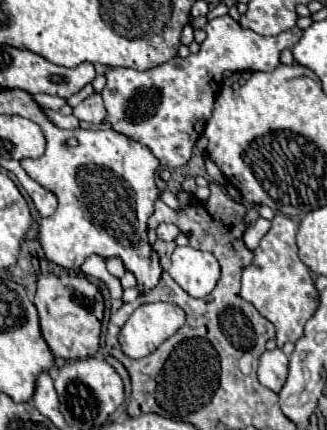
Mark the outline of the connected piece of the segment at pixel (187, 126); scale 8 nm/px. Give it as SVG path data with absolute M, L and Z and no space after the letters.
M231 16L209 20L205 32L207 38L197 54L189 54L187 58L175 56L169 62L143 72L133 68L111 68L105 74L107 84L101 92L107 110L105 124L115 132L145 144L165 168L179 168L189 162L191 150L213 112L213 102L225 70L271 72L281 64L281 50L293 48L301 38L297 26L279 36L259 36L257 32L241 28Z

